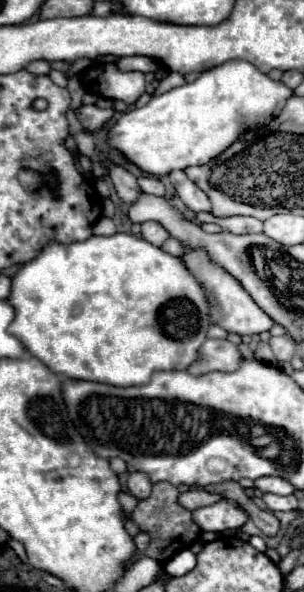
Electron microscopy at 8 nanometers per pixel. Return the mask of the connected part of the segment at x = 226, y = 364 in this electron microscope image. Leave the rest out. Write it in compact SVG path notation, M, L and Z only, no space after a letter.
M206 339L198 349L198 359L188 367L192 375L204 375L212 371L236 371L242 355L238 347L226 339Z

